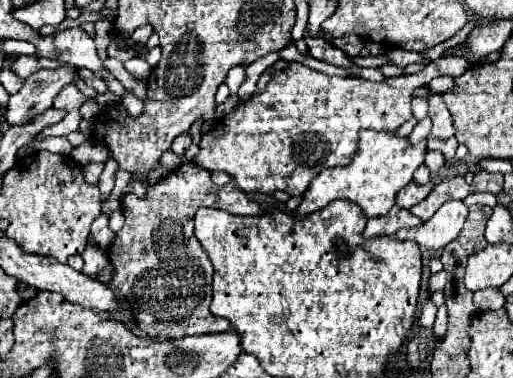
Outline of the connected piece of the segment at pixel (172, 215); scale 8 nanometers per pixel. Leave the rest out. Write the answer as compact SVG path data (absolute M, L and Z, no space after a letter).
M196 163L180 165L168 177L152 185L146 199L138 199L136 195L122 199L126 223L106 251L114 267L110 287L130 303L138 327L150 337L178 339L186 335L222 333L230 327L230 321L210 313L214 271L194 235L192 221L198 207L221 208L233 215L262 213L260 205L250 201L234 183L216 187L210 181L210 173Z

